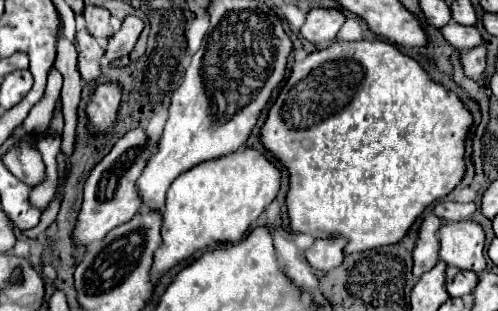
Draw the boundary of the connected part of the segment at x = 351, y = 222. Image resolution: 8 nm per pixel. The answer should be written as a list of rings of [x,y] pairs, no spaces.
[[[356,40],[356,42],[332,42],[328,48],[316,50],[308,54],[304,60],[294,62],[290,78],[282,86],[278,98],[270,106],[266,124],[262,126],[262,144],[266,150],[270,150],[276,158],[284,162],[284,166],[290,172],[290,190],[286,194],[290,224],[296,232],[310,234],[314,238],[334,236],[340,234],[348,240],[346,254],[352,252],[364,252],[364,248],[378,248],[388,244],[398,244],[410,230],[410,226],[418,220],[418,216],[436,200],[448,196],[464,178],[466,174],[466,138],[470,134],[474,118],[472,112],[464,106],[464,102],[450,94],[442,84],[428,78],[426,70],[412,58],[402,54],[394,44],[386,40]]]

